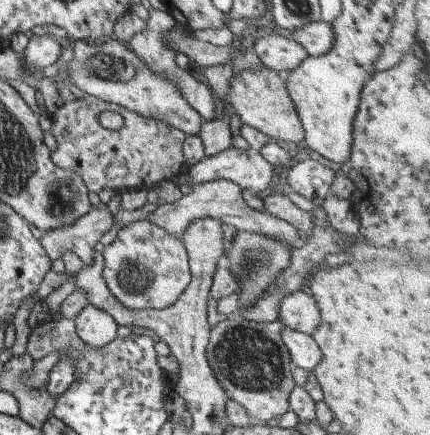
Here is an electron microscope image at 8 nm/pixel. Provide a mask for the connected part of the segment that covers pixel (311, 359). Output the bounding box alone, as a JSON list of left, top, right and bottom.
[281,325,322,372]

